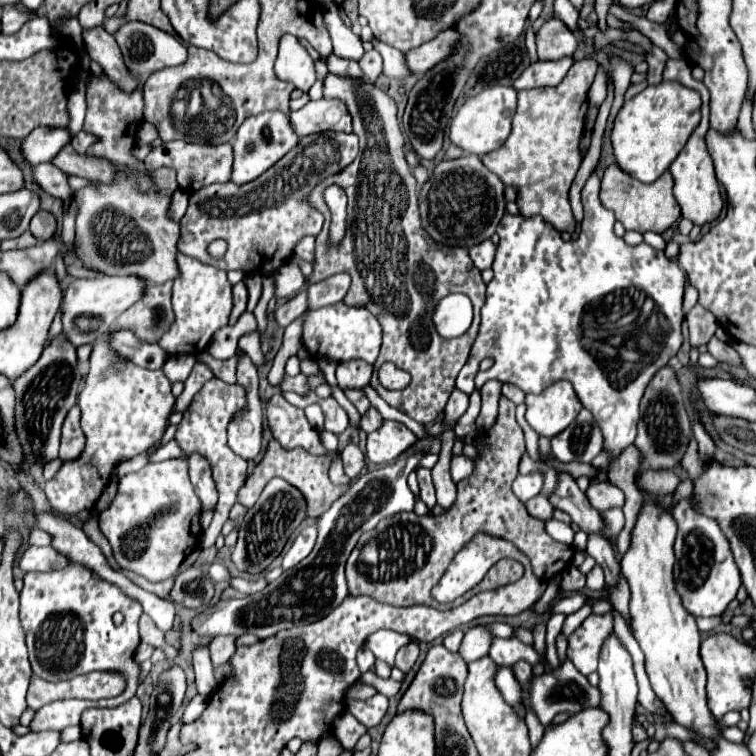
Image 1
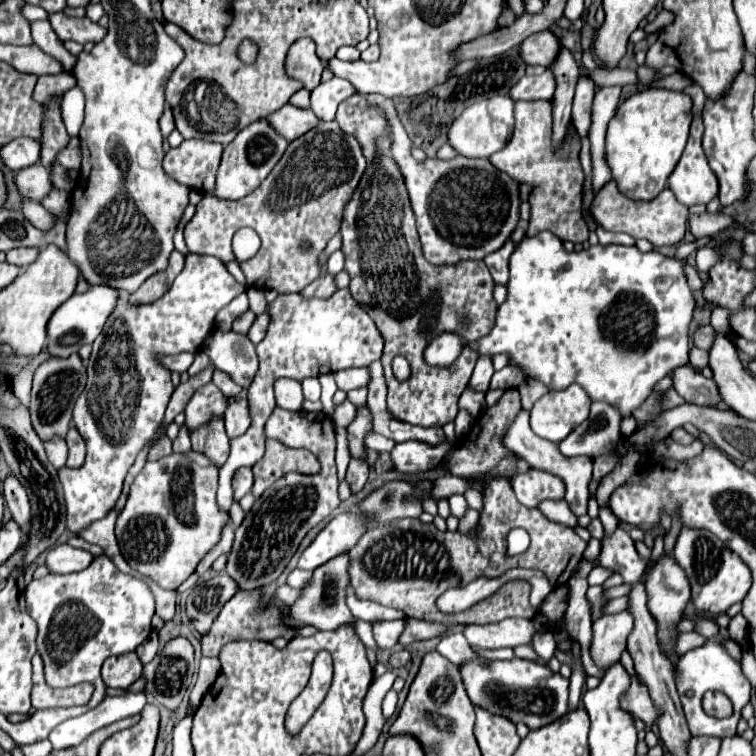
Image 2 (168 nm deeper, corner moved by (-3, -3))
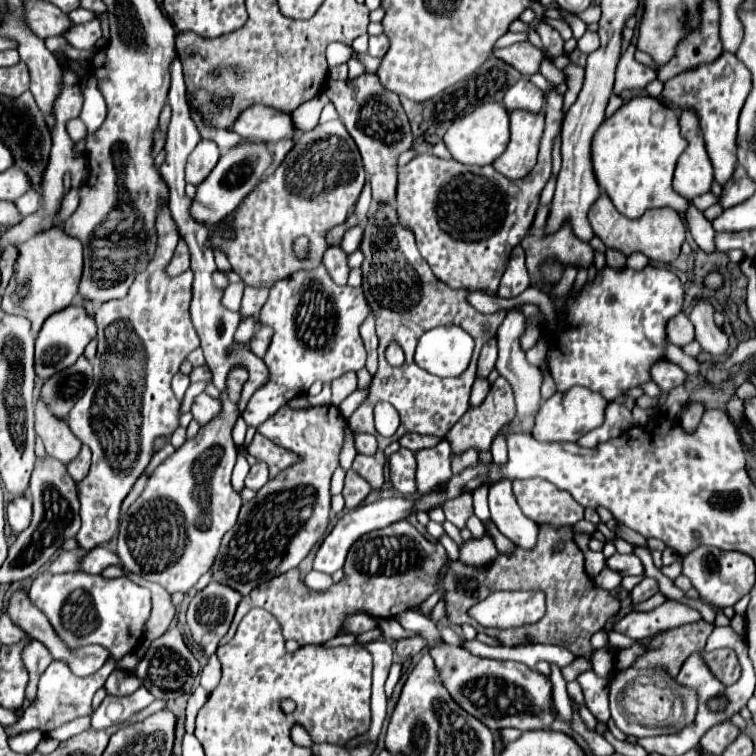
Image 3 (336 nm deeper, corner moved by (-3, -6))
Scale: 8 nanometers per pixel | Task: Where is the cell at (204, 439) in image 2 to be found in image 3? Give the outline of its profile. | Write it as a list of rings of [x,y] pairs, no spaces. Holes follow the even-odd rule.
[[[200,393],[192,403],[192,415],[196,421],[200,421],[200,425],[206,425],[218,411],[220,411],[220,401],[206,393]]]

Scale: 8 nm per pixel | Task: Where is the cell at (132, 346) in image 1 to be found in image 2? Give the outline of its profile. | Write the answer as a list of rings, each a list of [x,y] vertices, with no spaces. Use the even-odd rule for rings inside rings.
[[[178,354],[178,356],[156,356],[158,364],[162,364],[164,368],[168,368],[170,372],[186,372],[188,366],[192,364],[194,360],[194,354]]]

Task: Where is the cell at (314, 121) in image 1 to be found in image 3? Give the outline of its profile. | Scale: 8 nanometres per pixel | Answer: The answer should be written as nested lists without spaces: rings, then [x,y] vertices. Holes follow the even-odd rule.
[[[254,105],[242,111],[232,125],[232,131],[246,139],[276,143],[284,137],[294,137],[294,125],[288,113],[266,105]]]

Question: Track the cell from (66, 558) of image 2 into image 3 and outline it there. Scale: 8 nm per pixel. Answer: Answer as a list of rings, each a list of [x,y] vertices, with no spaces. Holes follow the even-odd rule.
[[[104,545],[88,551],[88,555],[82,561],[82,569],[86,573],[102,573],[108,565],[120,565],[120,559],[110,547]]]

